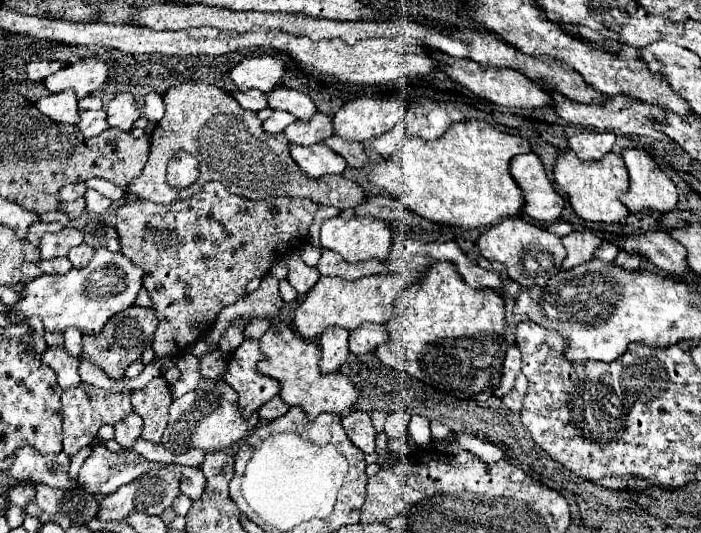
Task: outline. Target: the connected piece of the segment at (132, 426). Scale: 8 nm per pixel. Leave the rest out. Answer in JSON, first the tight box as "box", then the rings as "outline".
{"box":[114,412,142,450],"outline":[[[130,412],[126,418],[122,418],[122,422],[118,422],[114,426],[114,430],[116,430],[116,438],[114,440],[128,450],[128,448],[132,448],[134,440],[140,436],[142,418],[136,412]]]}

